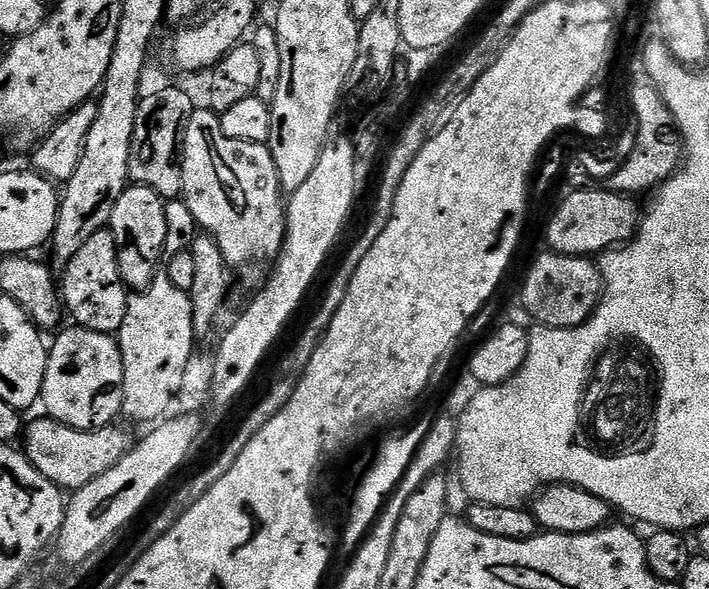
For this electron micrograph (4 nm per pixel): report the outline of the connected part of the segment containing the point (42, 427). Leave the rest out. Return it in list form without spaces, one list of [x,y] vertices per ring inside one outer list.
[[[51,418],[36,420],[22,432],[22,451],[36,469],[57,488],[75,490],[94,482],[110,466],[114,466],[132,449],[134,436],[124,428],[109,426],[92,428],[88,432],[81,428],[71,428]]]

